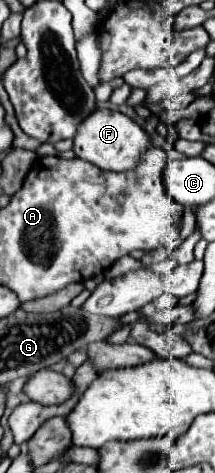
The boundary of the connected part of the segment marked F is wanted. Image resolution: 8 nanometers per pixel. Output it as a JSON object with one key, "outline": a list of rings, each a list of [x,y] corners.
{"outline":[[[96,109],[88,119],[84,119],[84,123],[80,125],[80,131],[76,133],[76,139],[74,139],[76,157],[90,161],[104,171],[134,169],[142,161],[142,155],[152,147],[154,145],[152,145],[150,135],[140,125],[136,125],[124,113],[112,111],[112,109]]]}

